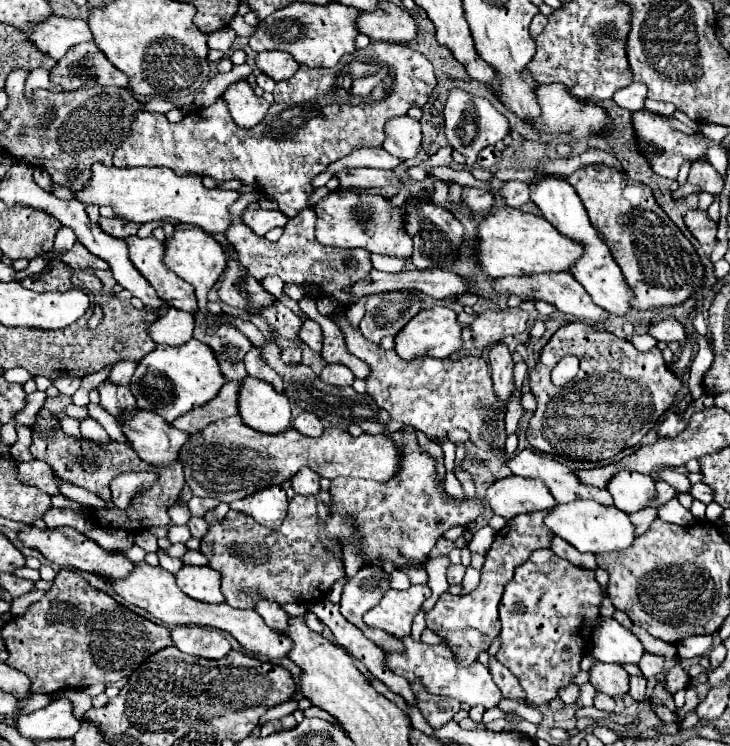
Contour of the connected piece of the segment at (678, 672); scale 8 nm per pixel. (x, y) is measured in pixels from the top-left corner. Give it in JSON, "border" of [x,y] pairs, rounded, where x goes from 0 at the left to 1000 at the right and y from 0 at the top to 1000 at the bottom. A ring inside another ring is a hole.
{"border":[[[926,890],[918,901],[912,901],[912,925],[921,930],[934,922],[942,922],[942,914],[945,914],[945,906],[940,895],[934,895],[932,890]]]}

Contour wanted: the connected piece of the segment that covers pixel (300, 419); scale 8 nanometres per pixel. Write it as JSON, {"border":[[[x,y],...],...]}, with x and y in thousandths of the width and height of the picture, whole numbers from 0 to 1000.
{"border":[[[414,552],[411,558],[403,560],[403,574],[408,579],[414,579],[416,584],[438,584],[444,571],[438,566],[438,560],[430,552]]]}

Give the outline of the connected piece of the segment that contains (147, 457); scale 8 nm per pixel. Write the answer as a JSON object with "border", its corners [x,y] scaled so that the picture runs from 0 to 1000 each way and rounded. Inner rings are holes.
{"border":[[[192,547],[175,555],[164,568],[189,611],[203,622],[222,627],[244,619],[247,601],[260,587],[258,579],[238,574],[214,558],[214,552],[195,552]]]}

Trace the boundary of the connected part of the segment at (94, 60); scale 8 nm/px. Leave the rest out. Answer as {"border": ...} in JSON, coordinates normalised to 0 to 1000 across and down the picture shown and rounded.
{"border":[[[115,56],[99,62],[88,78],[68,94],[71,115],[85,118],[85,123],[101,123],[107,118],[123,118],[137,113],[173,115],[175,105],[148,83],[129,56]]]}

